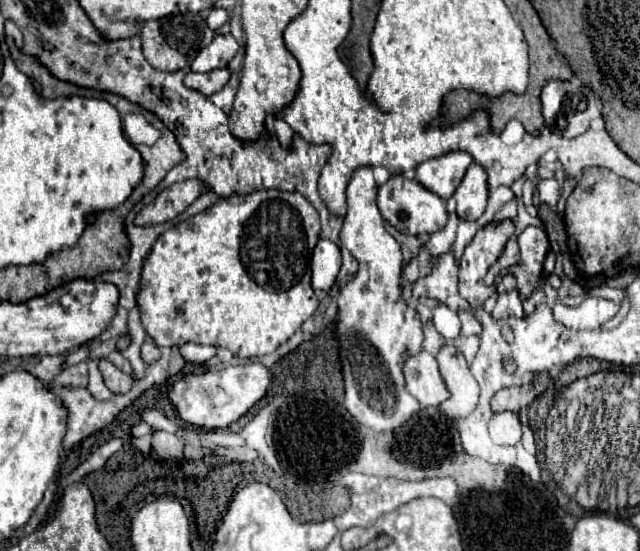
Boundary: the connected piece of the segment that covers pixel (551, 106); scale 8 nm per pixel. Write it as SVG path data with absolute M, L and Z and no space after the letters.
M551 79L547 81L545 89L541 91L541 101L543 101L543 117L545 125L555 131L561 137L577 137L589 129L589 123L601 115L601 101L595 97L595 93L583 85L579 79Z

